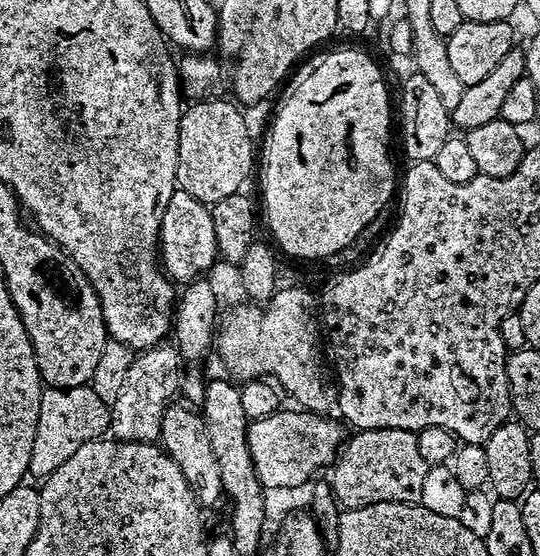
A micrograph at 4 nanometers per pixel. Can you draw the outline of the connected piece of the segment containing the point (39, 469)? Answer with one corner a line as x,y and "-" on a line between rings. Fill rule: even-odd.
90,385
46,386
41,397
41,409
38,411
37,433
34,434
28,474
44,479
74,455
85,441
102,438
109,430
110,413
110,406
103,403

